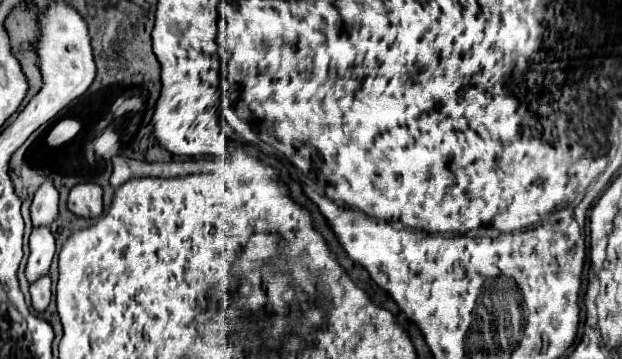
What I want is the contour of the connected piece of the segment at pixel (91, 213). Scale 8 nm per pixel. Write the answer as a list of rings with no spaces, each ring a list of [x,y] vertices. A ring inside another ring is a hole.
[[[87,182],[87,184],[77,184],[67,198],[67,208],[79,216],[79,218],[97,218],[103,212],[103,190],[101,186]]]

